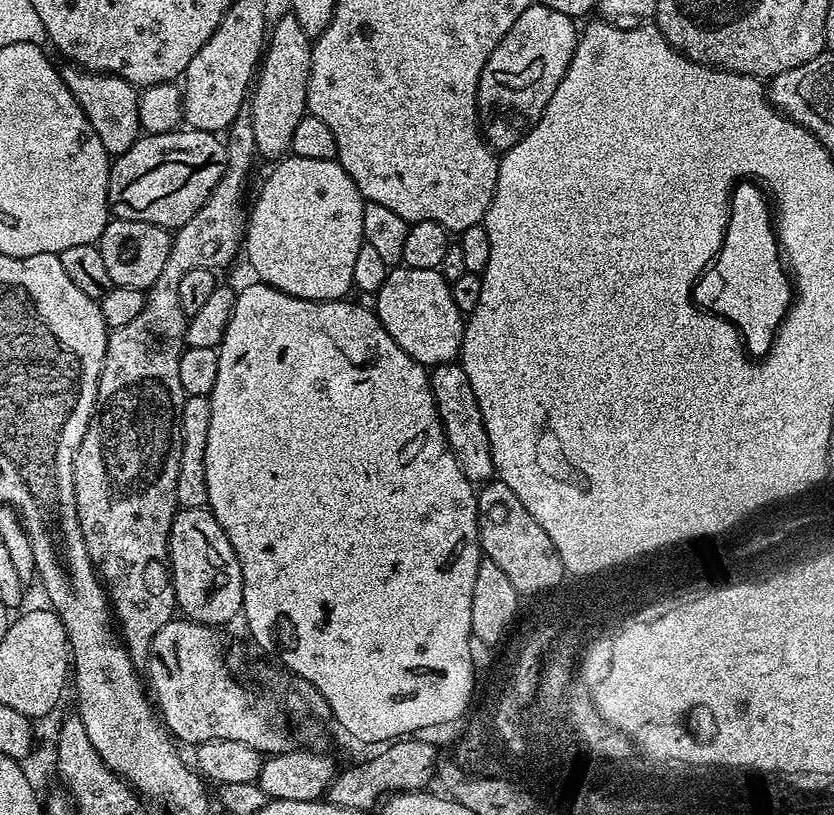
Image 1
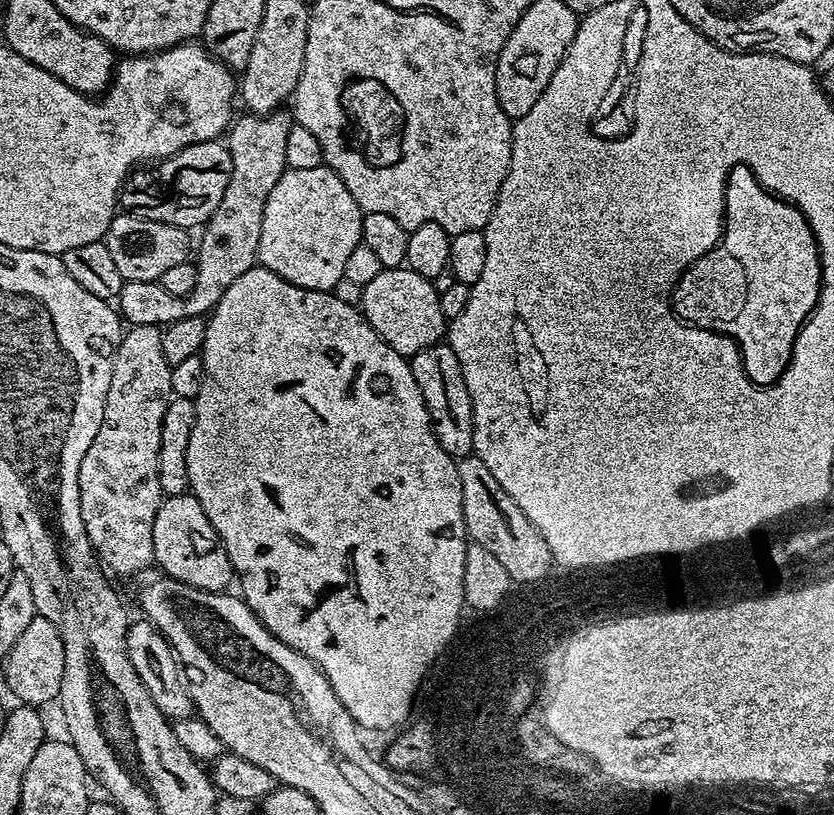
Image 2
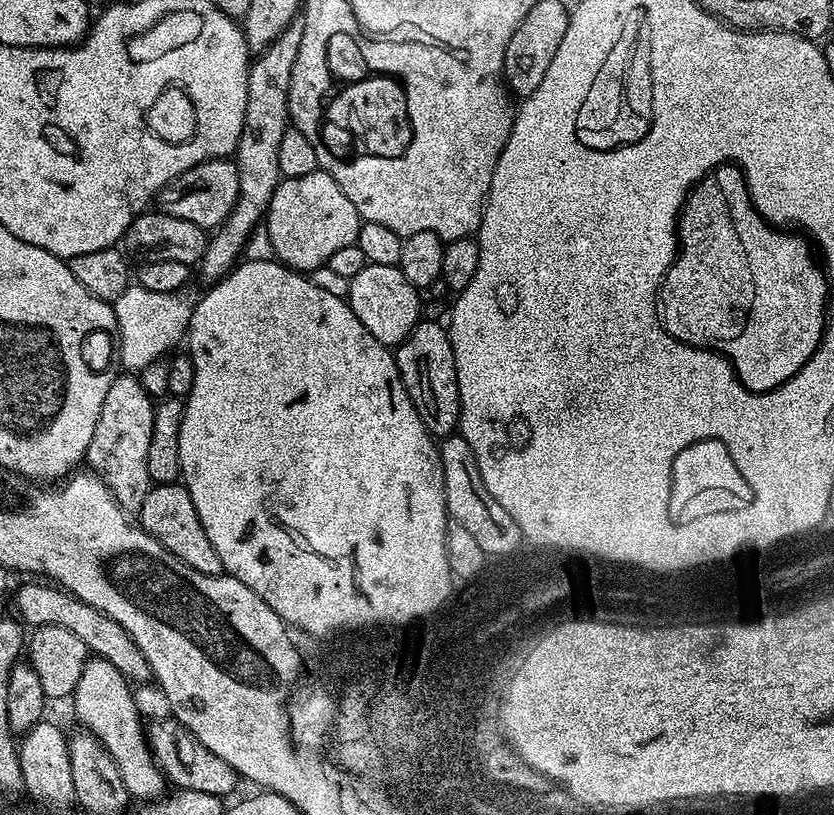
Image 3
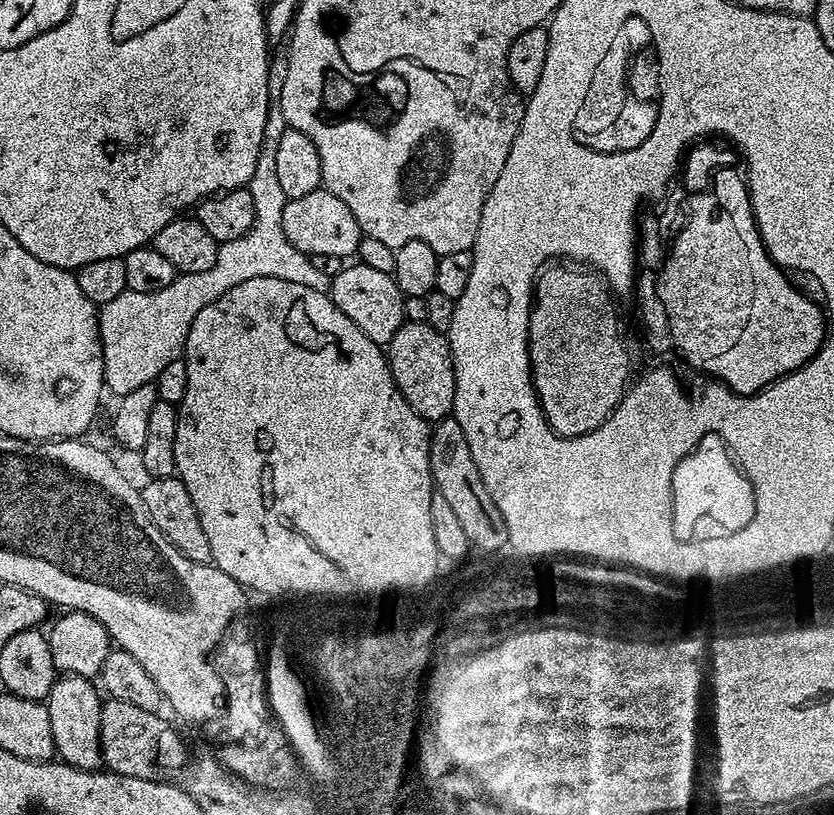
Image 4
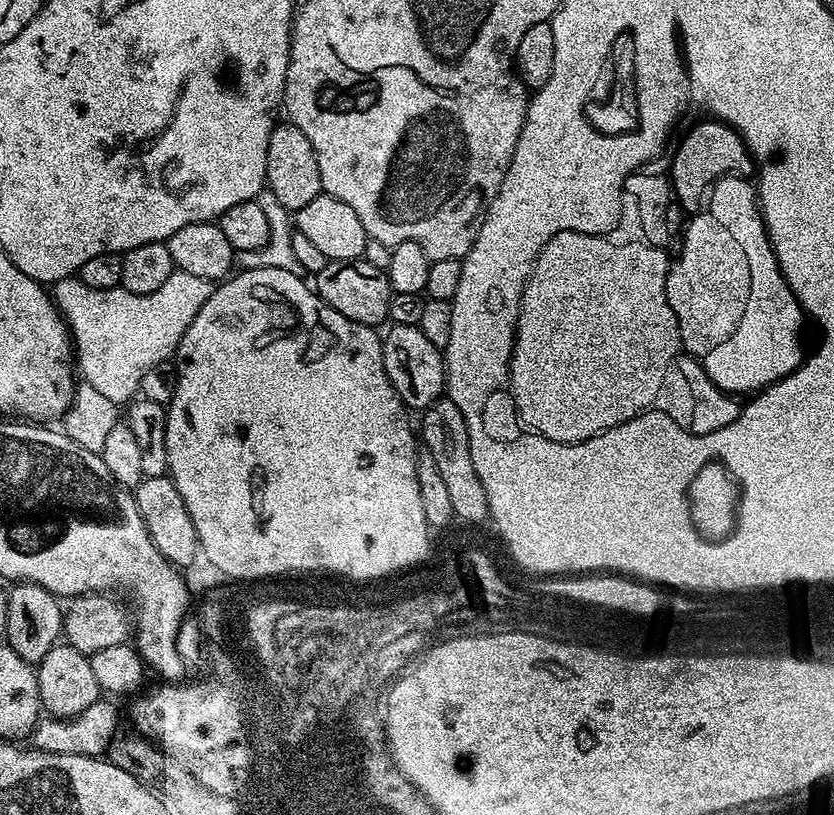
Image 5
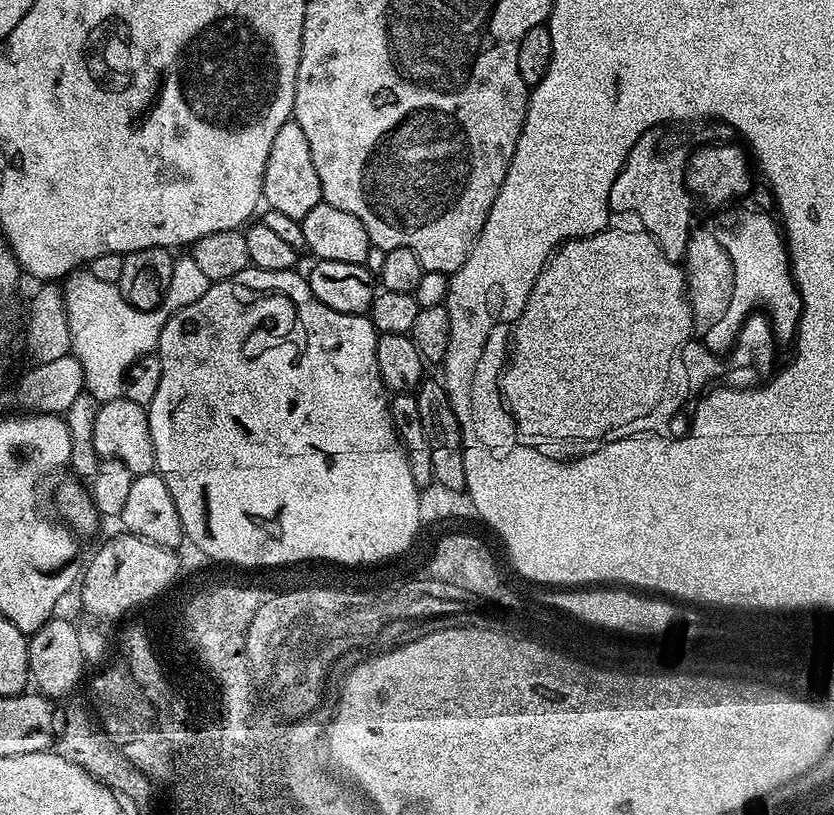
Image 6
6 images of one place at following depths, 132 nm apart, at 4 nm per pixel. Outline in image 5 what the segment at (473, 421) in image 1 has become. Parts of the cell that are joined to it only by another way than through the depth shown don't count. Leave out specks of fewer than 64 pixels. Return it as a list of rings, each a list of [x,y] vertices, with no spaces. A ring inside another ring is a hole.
[[[392,324],[389,327],[389,332],[386,331],[382,336],[382,343],[384,345],[384,365],[386,366],[386,374],[390,378],[390,382],[394,386],[394,390],[397,394],[400,395],[400,400],[406,405],[409,409],[423,410],[429,408],[435,400],[441,399],[446,392],[446,356],[445,353],[438,346],[434,346],[434,342],[430,342],[430,338],[426,338],[426,334],[422,334],[422,330],[418,326],[402,326],[401,324]]]

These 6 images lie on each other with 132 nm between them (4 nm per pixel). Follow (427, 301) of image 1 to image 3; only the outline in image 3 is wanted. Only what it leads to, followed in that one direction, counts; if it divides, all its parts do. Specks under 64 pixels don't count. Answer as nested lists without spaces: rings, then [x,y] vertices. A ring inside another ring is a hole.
[[[367,263],[348,282],[349,306],[358,314],[358,322],[378,338],[378,342],[389,346],[399,344],[410,335],[422,319],[422,296],[410,283],[399,266],[378,266]]]

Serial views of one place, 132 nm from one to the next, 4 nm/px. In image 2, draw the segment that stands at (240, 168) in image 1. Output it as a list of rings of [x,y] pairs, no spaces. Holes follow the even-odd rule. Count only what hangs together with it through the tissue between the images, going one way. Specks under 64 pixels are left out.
[[[132,326],[121,335],[119,344],[115,345],[110,374],[110,390],[106,394],[106,406],[102,414],[102,426],[98,426],[98,434],[94,434],[94,442],[90,442],[90,450],[82,458],[82,466],[78,470],[78,490],[82,506],[82,522],[86,526],[86,534],[92,543],[92,550],[109,569],[113,568],[120,576],[136,576],[149,567],[153,567],[154,556],[154,518],[160,509],[162,493],[158,478],[158,454],[162,442],[162,420],[166,418],[166,406],[172,401],[172,365],[166,362],[164,353],[164,333],[154,326]]]

